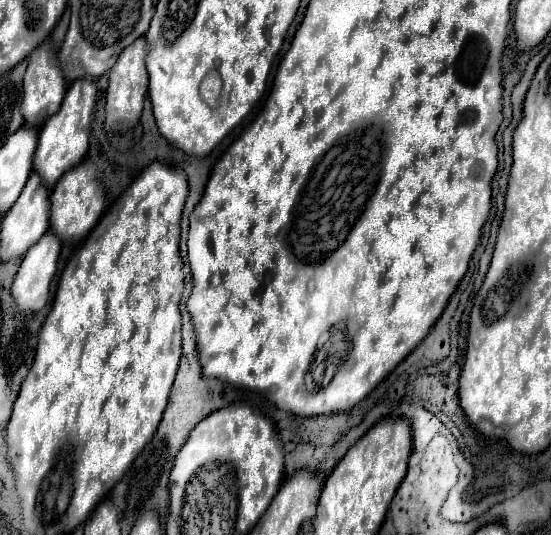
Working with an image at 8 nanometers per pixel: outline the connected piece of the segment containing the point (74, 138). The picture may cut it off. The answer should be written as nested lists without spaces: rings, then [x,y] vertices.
[[[88,77],[76,79],[66,91],[60,111],[52,115],[52,119],[48,119],[48,123],[44,123],[44,127],[40,129],[40,139],[34,153],[34,171],[40,175],[40,179],[44,179],[46,187],[52,189],[56,185],[56,179],[60,179],[60,175],[64,175],[68,167],[74,167],[76,163],[80,163],[80,159],[86,157],[90,145],[90,121],[94,101],[96,101],[96,81]]]

